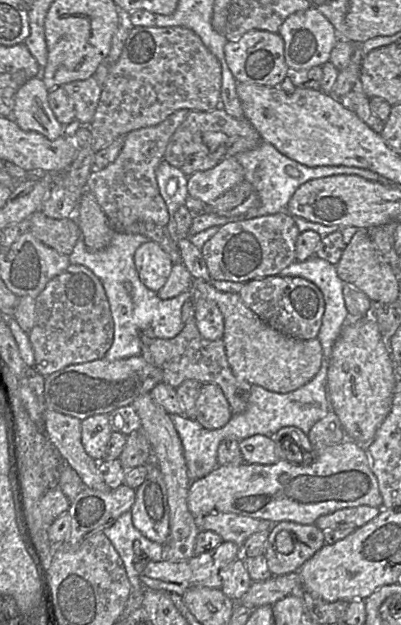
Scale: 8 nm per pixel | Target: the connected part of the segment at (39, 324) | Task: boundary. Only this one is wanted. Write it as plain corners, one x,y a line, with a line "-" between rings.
70,264
52,278
35,298
36,321
28,333
33,350
34,370
44,377
75,364
82,364
105,356
114,338
114,322
109,302
100,279
87,267

